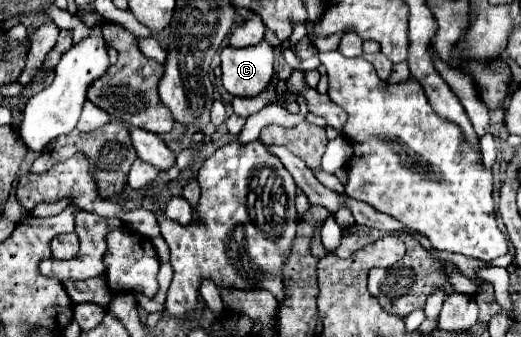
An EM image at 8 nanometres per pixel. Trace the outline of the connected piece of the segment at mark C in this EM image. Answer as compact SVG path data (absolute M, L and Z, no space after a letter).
M266 41L242 49L224 47L220 57L222 85L234 97L256 97L272 79L274 49Z

